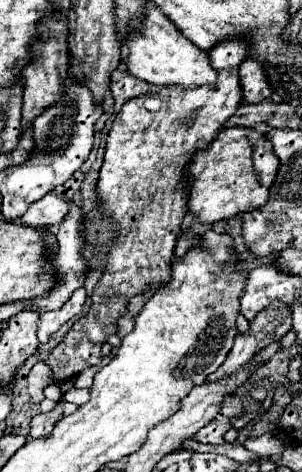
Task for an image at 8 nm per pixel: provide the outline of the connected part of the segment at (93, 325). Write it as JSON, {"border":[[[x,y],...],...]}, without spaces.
{"border":[[[226,40],[214,46],[208,56],[212,62],[212,68],[218,72],[216,82],[200,88],[180,90],[178,86],[166,86],[160,94],[160,110],[150,112],[144,102],[148,96],[138,96],[134,100],[128,100],[122,108],[122,112],[116,116],[112,130],[108,134],[106,144],[106,156],[104,164],[100,168],[100,180],[98,180],[98,198],[102,202],[104,214],[120,228],[118,238],[114,240],[114,246],[108,252],[108,264],[104,270],[102,280],[96,284],[92,294],[92,306],[90,310],[70,328],[62,344],[58,344],[50,354],[46,364],[52,368],[56,380],[72,380],[80,370],[98,366],[102,356],[100,348],[102,342],[106,342],[108,334],[116,334],[118,318],[126,312],[126,304],[132,296],[142,294],[152,288],[152,282],[168,282],[172,276],[172,261],[174,256],[174,244],[178,240],[178,234],[182,232],[182,218],[188,212],[188,178],[186,168],[192,162],[192,156],[198,150],[206,150],[218,136],[218,130],[224,126],[224,122],[236,112],[242,100],[242,90],[238,84],[238,66],[246,60],[248,52],[246,40]]]}

